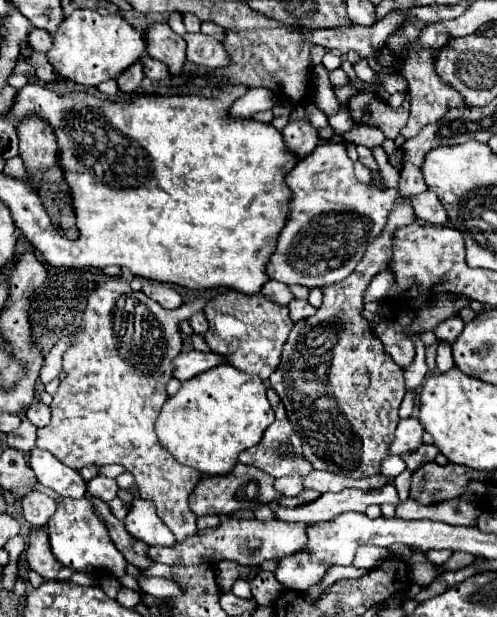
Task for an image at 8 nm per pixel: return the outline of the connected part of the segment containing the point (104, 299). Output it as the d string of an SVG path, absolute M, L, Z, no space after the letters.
M110 279L104 285L100 283L88 297L88 305L82 319L82 331L76 335L72 347L64 353L66 379L62 379L50 405L52 423L44 429L38 429L36 441L36 447L48 449L62 463L74 469L90 465L102 467L108 463L124 465L134 475L140 497L156 505L158 517L170 527L178 543L186 541L192 535L198 535L196 515L188 505L188 497L202 479L202 473L180 465L172 457L172 453L160 443L158 435L154 433L154 425L162 405L168 401L166 385L172 379L172 361L182 351L180 321L198 313L200 309L204 309L204 305L206 299L194 297L182 303L178 309L164 309L162 305L146 297L142 291L134 291L128 281Z

